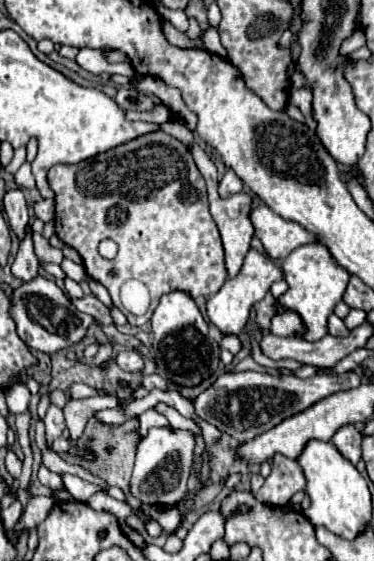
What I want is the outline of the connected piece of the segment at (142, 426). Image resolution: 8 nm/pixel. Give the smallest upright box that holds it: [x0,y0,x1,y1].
[137,408,169,438]

